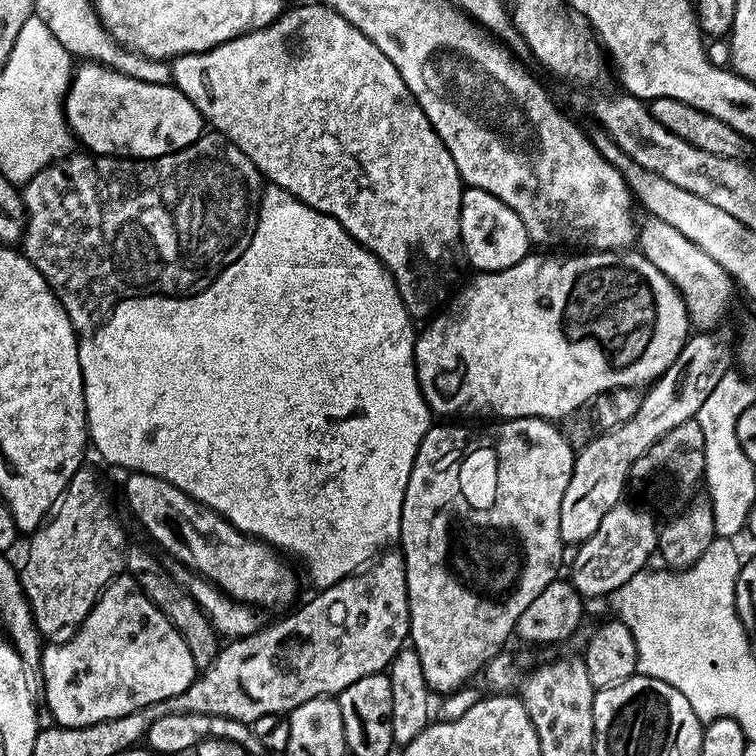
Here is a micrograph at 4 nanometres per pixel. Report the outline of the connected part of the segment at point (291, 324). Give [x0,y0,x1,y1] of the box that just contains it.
[78,186,434,589]

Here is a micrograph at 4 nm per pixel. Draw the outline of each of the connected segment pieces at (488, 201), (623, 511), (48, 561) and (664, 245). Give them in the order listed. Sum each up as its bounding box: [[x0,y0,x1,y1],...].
[[460,187,530,272],[570,502,658,597],[19,466,126,642],[638,215,734,330]]

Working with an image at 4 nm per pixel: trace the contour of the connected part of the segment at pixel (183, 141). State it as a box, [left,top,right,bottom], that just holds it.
[65,62,206,160]

